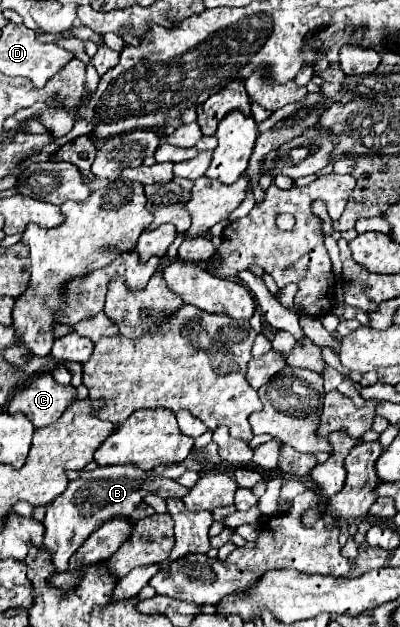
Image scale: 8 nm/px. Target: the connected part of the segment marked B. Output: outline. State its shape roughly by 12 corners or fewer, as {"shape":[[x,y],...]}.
{"shape":[[137,466],[81,470],[47,506],[57,572],[105,522],[149,494],[189,490]]}

